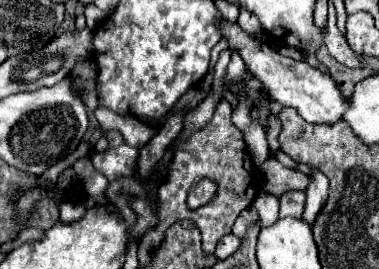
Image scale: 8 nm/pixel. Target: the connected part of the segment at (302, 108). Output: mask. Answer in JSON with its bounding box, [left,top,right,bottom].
[224,20,350,124]

